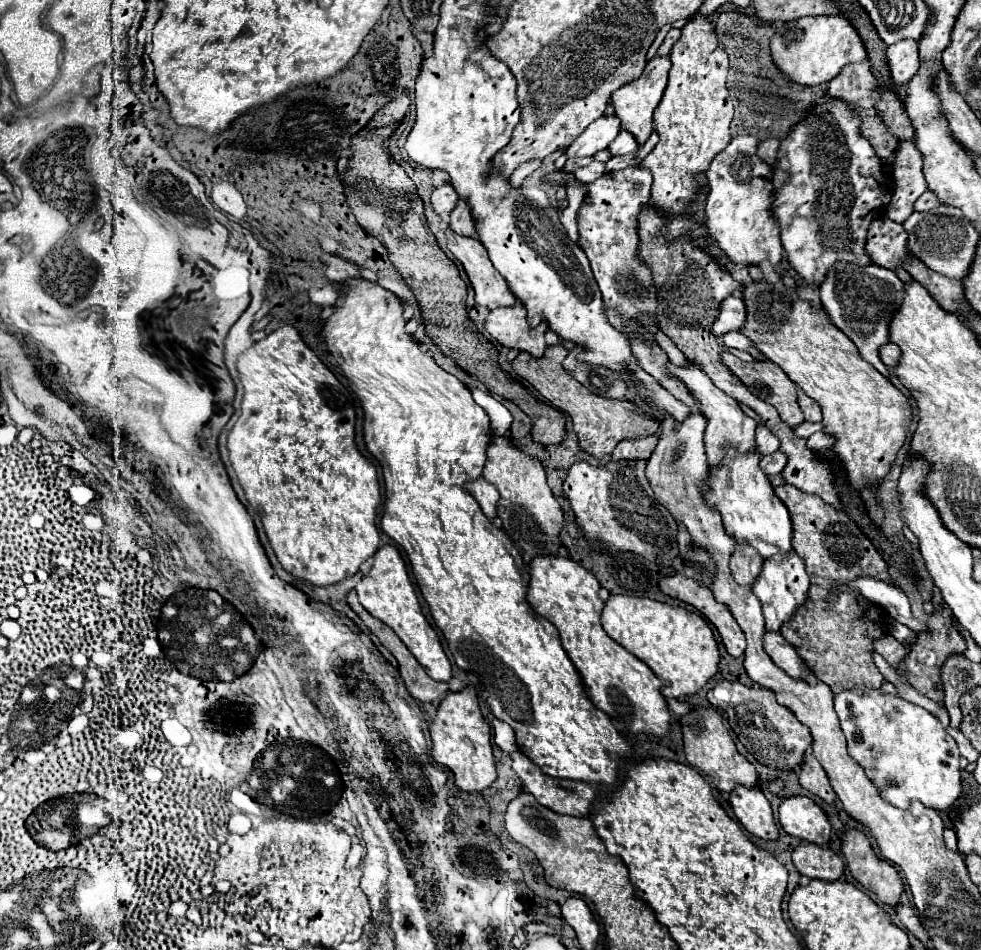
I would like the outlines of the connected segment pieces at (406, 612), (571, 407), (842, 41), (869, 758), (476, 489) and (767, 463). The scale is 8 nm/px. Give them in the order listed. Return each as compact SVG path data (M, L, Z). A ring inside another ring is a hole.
M384 544L376 550L374 554L374 562L370 572L356 584L356 592L358 592L358 600L360 604L378 620L382 620L386 626L390 626L398 638L404 642L404 646L414 654L414 658L424 666L424 670L434 678L434 680L442 680L448 682L450 680L450 662L442 650L440 638L434 632L434 628L426 622L422 608L418 604L414 586L408 578L406 572L406 564L400 556L400 552L390 546Z
M562 344L556 346L548 346L546 354L542 358L532 358L526 352L518 354L518 358L512 362L512 368L524 378L528 380L546 400L550 400L550 404L556 410L566 412L572 418L574 424L574 432L578 436L578 446L592 454L594 458L602 460L604 456L610 456L612 450L616 448L618 442L622 440L630 440L630 438L642 438L642 436L650 436L658 432L658 424L656 420L650 420L650 416L646 414L638 414L636 406L632 402L622 402L622 400L610 400L598 394L592 394L588 388L584 388L574 376L570 376L562 362L564 356L568 354L568 350Z
M804 16L784 22L770 38L770 50L774 64L794 82L804 86L828 84L846 64L862 62L866 58L866 48L858 32L842 16Z
M858 686L852 690L844 690L834 696L834 708L840 718L842 732L848 740L850 756L866 770L866 776L882 790L882 798L898 808L908 808L910 800L920 800L924 806L934 810L946 810L954 804L956 798L962 794L960 782L960 752L954 738L944 730L944 726L924 708L906 702L898 696L886 694L880 688L866 688ZM894 778L898 786L888 786L888 780Z
M480 476L472 482L468 482L468 492L478 500L486 518L492 520L496 516L496 502L498 502L498 490L494 488L494 484L482 480L482 476Z
M778 450L778 452L774 452L774 454L762 456L762 460L760 460L760 468L762 468L768 476L772 476L772 474L780 474L780 472L784 470L786 462L788 462L788 458Z

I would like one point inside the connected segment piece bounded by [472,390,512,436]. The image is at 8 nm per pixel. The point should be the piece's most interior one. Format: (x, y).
(500, 419)

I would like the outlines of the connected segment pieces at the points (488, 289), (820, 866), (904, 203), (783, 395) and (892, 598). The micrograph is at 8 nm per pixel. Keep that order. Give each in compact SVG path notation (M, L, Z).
M454 234L448 242L448 250L464 266L464 272L474 288L474 300L478 306L500 308L516 304L516 298L506 288L504 278L492 268L488 252L482 248L480 240Z
M802 842L792 852L792 862L802 876L818 878L824 882L834 882L844 872L844 862L836 852L832 852L828 846L810 842Z
M900 142L894 164L894 196L886 208L886 214L894 222L904 222L914 212L914 202L928 190L922 174L922 154L912 142Z
M726 348L722 350L720 360L722 360L722 364L724 364L730 372L734 372L734 376L738 376L738 380L740 380L742 384L746 384L746 388L748 388L756 398L760 398L760 400L772 404L772 406L778 410L780 418L782 418L790 428L796 428L798 424L804 422L802 410L800 410L800 406L798 406L798 398L796 398L796 384L784 374L784 370L782 370L780 366L776 366L776 364L770 362L770 360L764 360L764 362L756 362L756 360L754 360L754 362L742 362L742 360L738 360L736 356L732 356L730 350L726 350Z
M856 578L848 586L858 588L864 597L870 598L874 604L880 604L896 622L908 626L912 632L916 632L916 634L928 632L928 626L912 616L906 594L902 590L898 590L896 586L874 580L874 578Z

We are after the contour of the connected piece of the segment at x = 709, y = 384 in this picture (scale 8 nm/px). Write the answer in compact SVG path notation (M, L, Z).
M686 360L686 366L676 366L672 362L666 362L666 372L674 378L678 378L686 390L694 396L694 400L700 404L702 416L706 418L706 432L704 432L704 444L706 444L706 454L708 454L708 462L712 466L716 466L722 460L722 454L726 448L734 446L738 448L738 452L748 452L748 450L756 450L756 440L754 440L754 430L756 430L756 422L746 416L740 408L738 402L734 402L730 396L726 396L726 392L722 392L712 380L710 376L700 368L700 364Z

